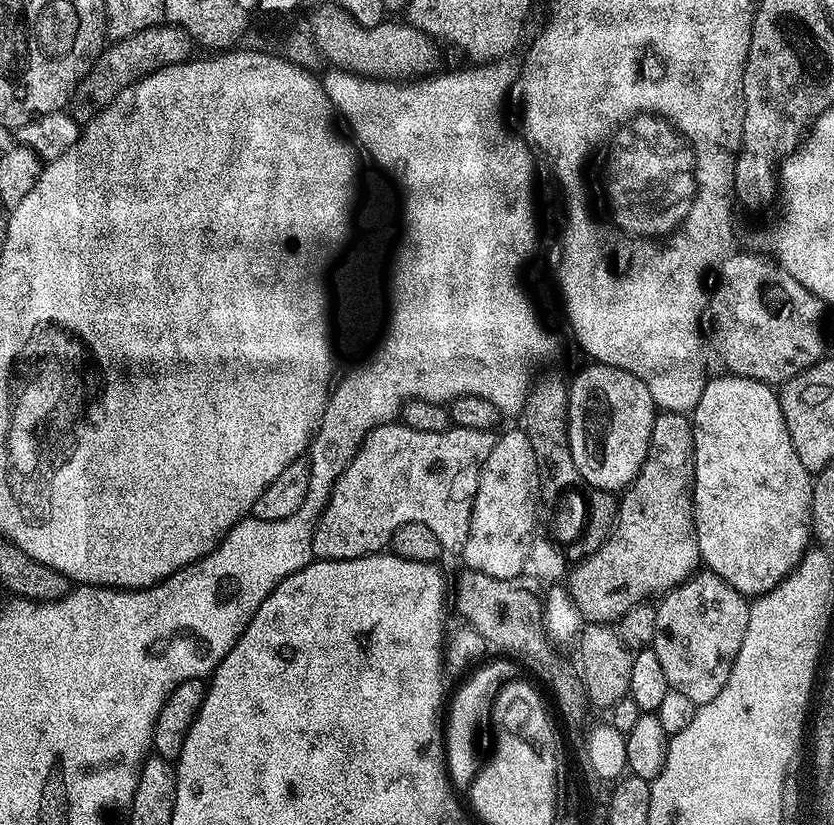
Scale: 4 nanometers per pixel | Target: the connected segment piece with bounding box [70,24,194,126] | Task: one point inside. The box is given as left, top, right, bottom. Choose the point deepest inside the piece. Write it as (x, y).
(124, 62)

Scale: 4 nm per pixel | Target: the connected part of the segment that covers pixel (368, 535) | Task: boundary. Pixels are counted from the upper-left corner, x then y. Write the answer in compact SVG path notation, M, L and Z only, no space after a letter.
M399 422L370 430L346 470L342 470L322 514L316 519L316 529L312 535L313 557L317 560L349 560L373 556L391 545L392 535L398 526L406 526L410 522L427 526L438 537L445 553L463 553L470 534L472 500L478 490L478 478L486 458L490 458L490 450L494 450L496 437L497 433L492 430L455 426L438 434L426 434L422 430L410 430L410 426Z

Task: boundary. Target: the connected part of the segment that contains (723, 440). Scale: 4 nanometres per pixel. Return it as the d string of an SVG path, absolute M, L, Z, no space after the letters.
M723 374L717 380L709 379L702 390L702 398L698 398L698 406L691 413L692 433L694 434L694 474L692 475L692 517L698 538L698 550L703 567L722 578L734 590L741 592L746 598L765 596L796 568L805 552L809 549L809 538L813 535L814 517L812 514L813 473L802 466L798 454L794 450L794 442L790 442L790 430L786 430L786 422L782 418L782 406L777 389L760 380Z

